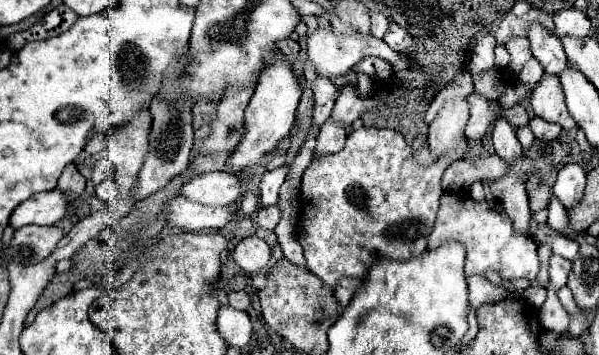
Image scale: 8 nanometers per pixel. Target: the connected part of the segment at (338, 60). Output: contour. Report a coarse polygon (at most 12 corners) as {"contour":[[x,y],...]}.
{"contour":[[315,29],[307,57],[321,77],[335,79],[365,57],[391,65],[401,53],[383,39]]}

